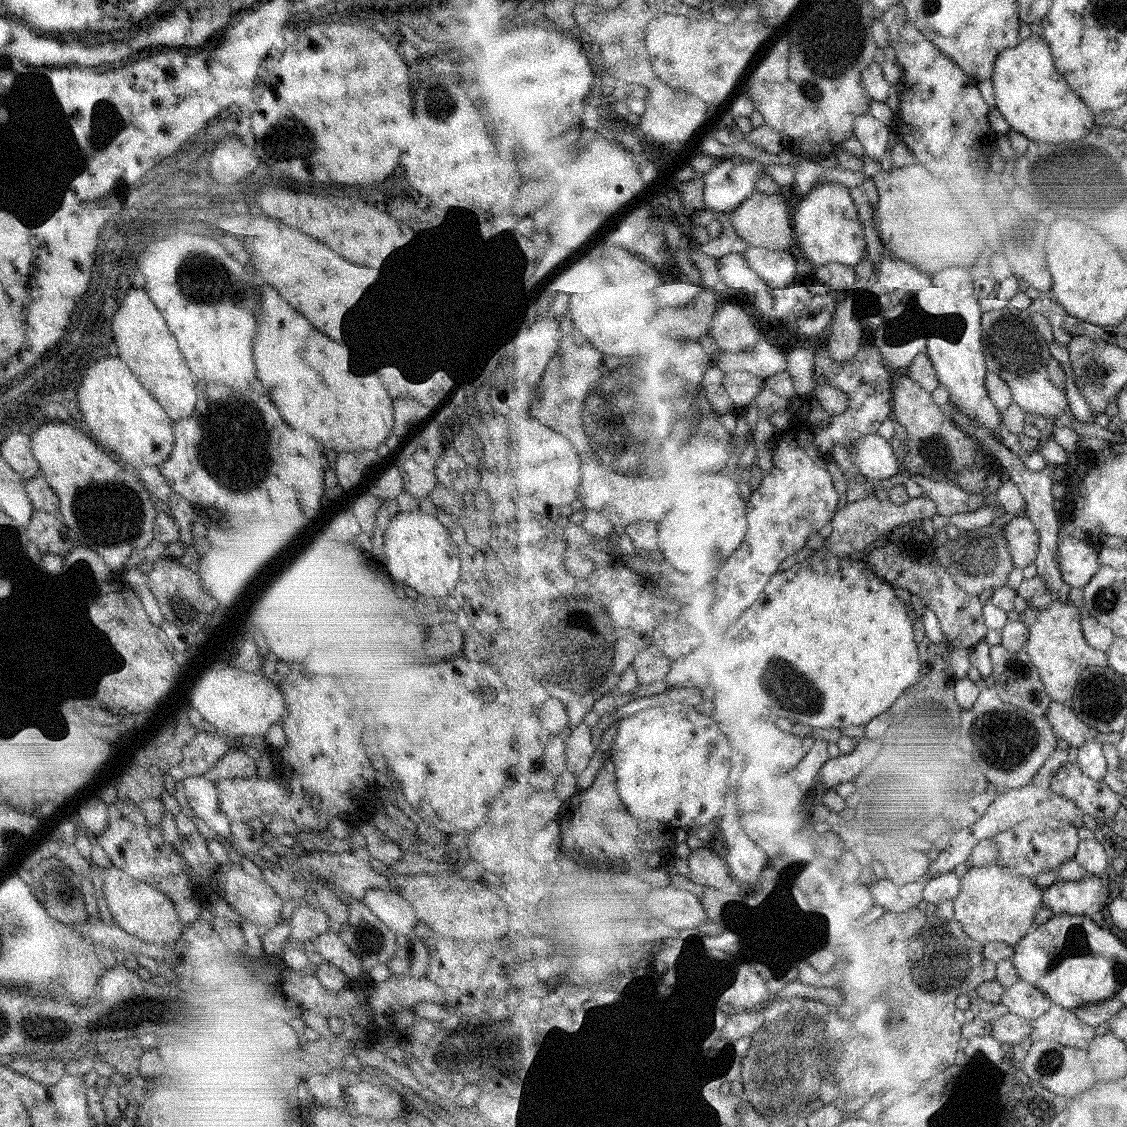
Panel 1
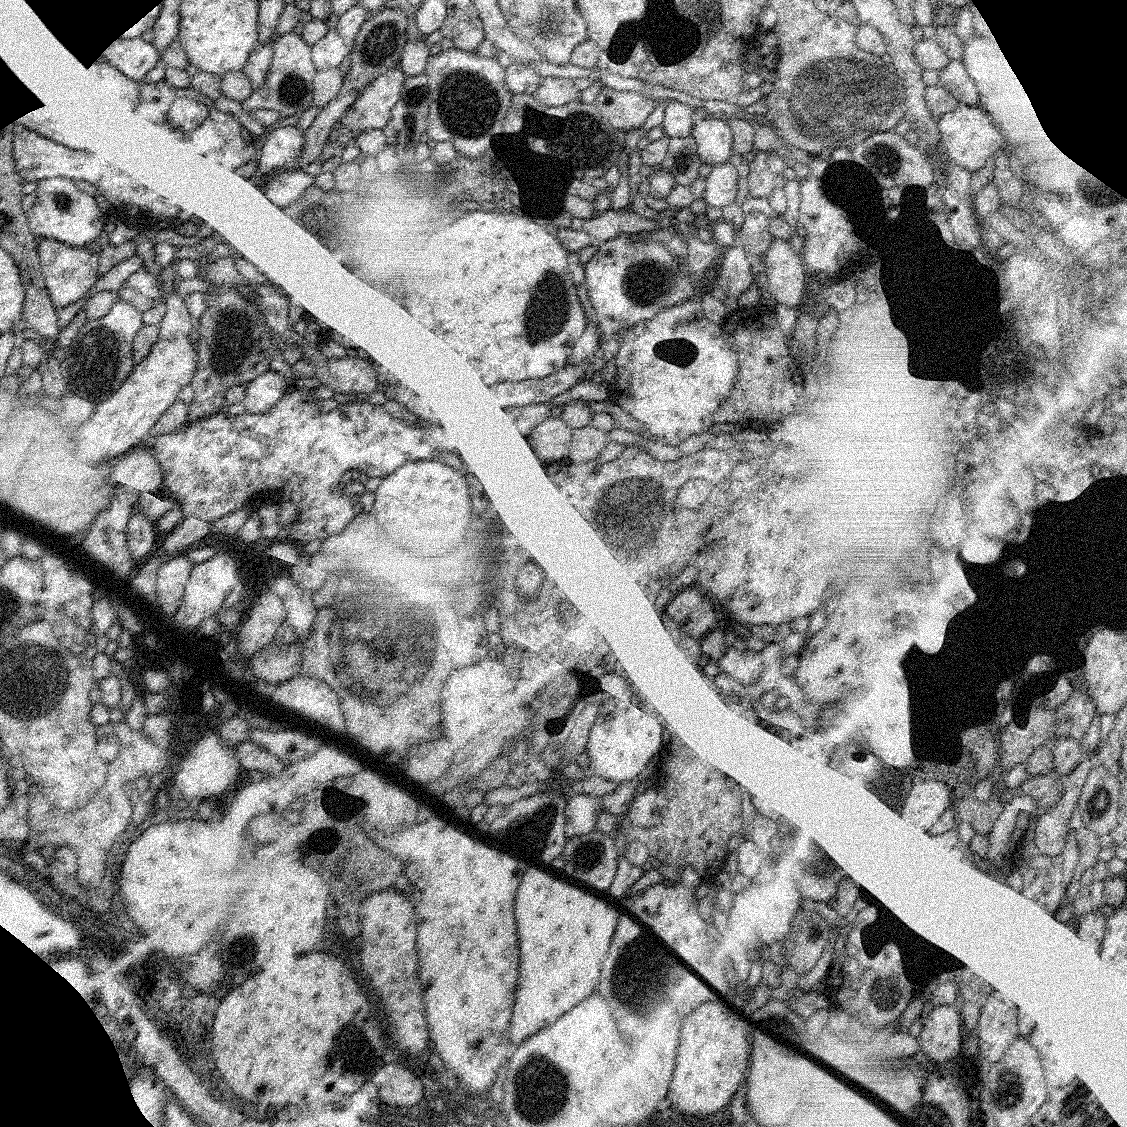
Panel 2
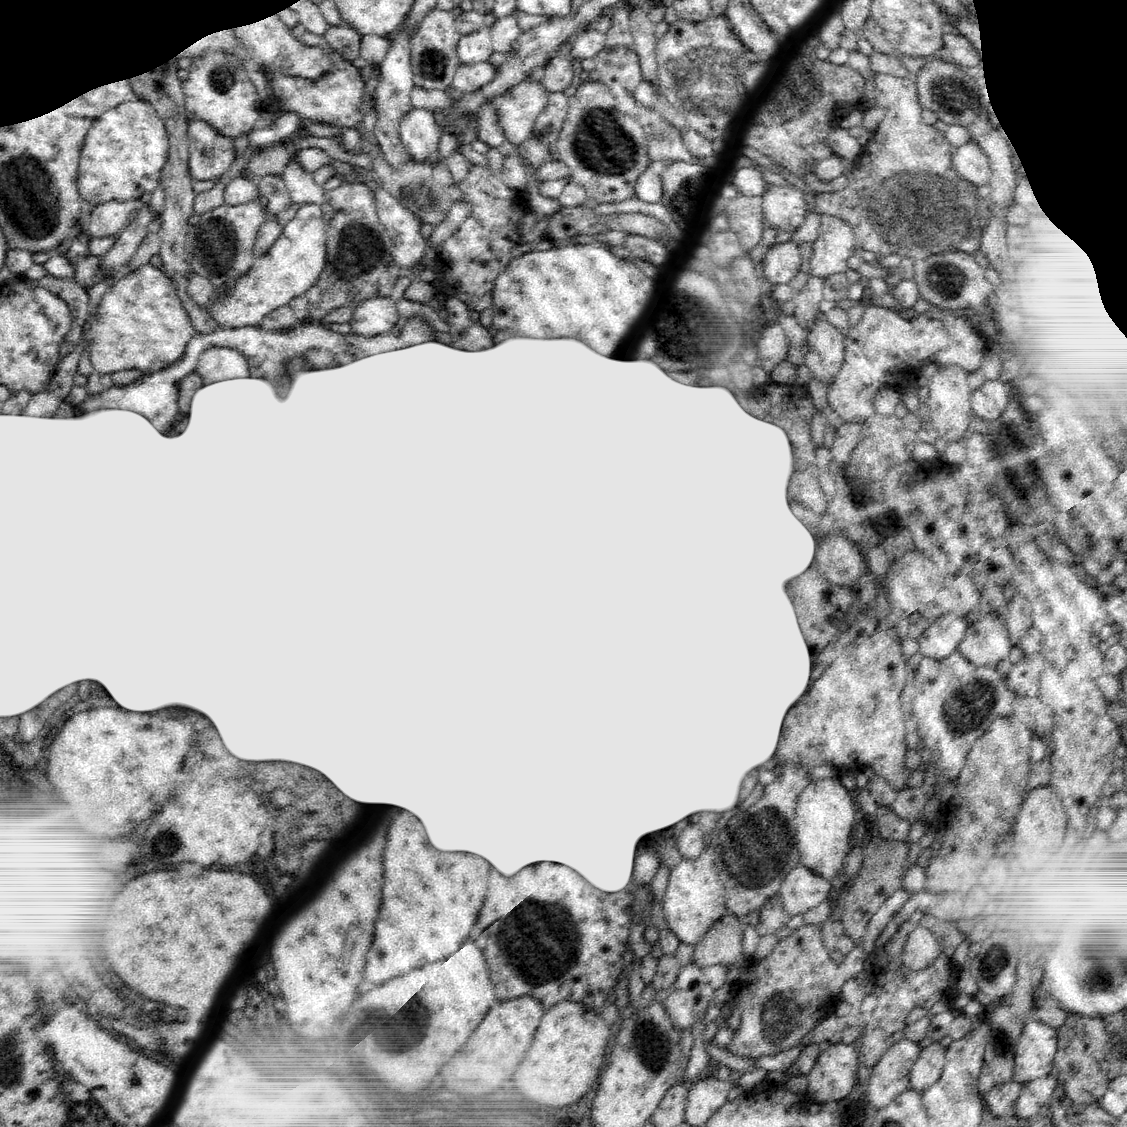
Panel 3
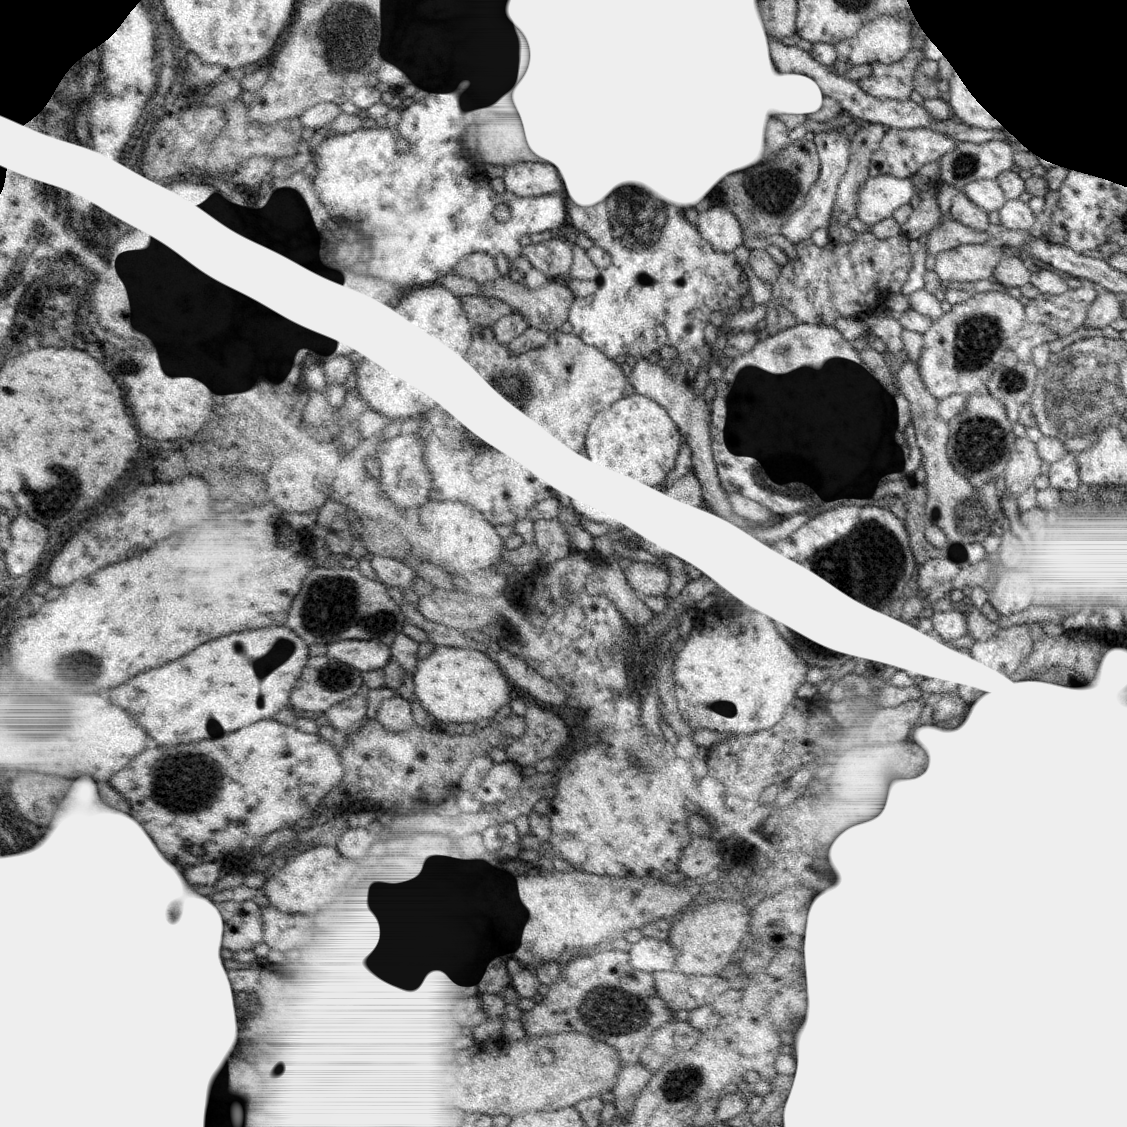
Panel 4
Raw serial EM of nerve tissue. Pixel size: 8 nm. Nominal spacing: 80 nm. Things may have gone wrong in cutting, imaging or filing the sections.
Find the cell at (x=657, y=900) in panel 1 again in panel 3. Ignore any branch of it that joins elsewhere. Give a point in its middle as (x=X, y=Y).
(x=825, y=345)

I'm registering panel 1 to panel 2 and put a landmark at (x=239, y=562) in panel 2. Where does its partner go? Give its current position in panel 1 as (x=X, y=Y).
(x=788, y=332)

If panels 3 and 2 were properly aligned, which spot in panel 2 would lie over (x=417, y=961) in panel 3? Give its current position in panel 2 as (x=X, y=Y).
(x=567, y=1005)

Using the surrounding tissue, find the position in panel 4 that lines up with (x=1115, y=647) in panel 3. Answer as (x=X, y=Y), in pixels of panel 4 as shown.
(x=736, y=1104)

